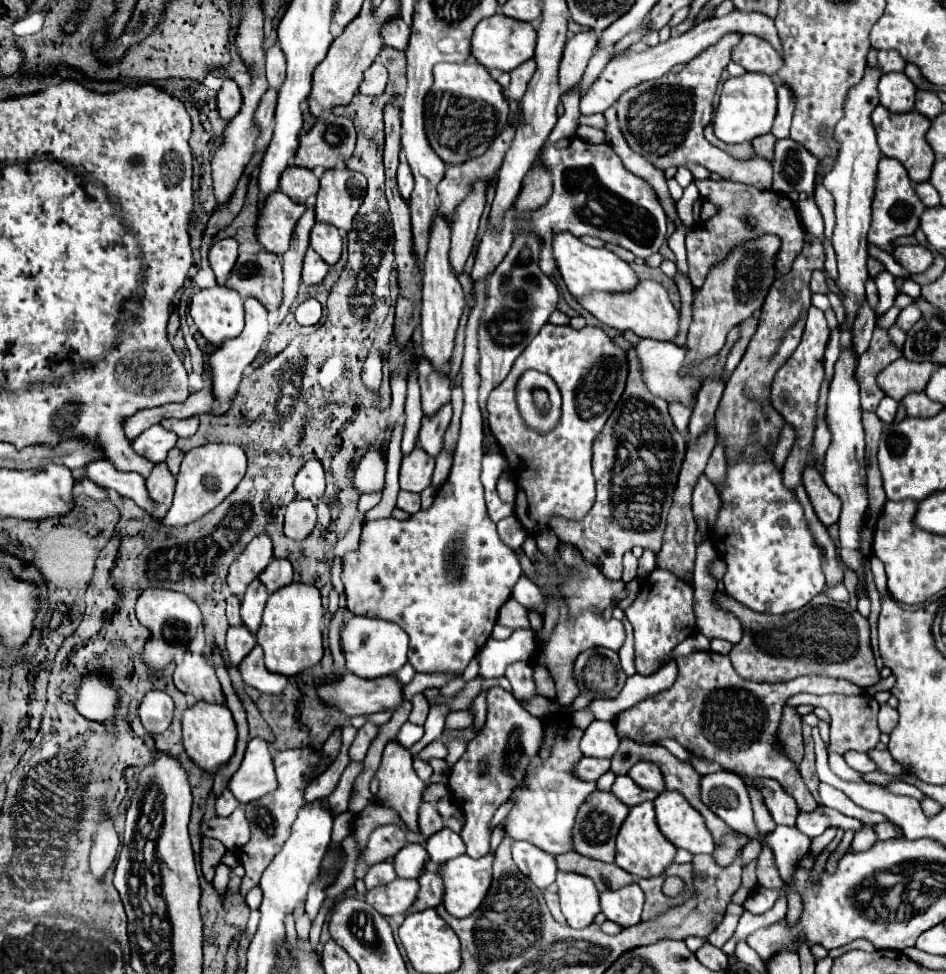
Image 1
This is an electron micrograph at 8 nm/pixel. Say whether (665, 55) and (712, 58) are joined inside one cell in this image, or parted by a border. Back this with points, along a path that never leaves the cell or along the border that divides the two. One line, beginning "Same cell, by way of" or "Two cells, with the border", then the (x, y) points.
Two cells, with the border (686, 64), (697, 58), (699, 53), (704, 52), (711, 45), (716, 45), (724, 36), (728, 36), (731, 33), (740, 33), (742, 35)

